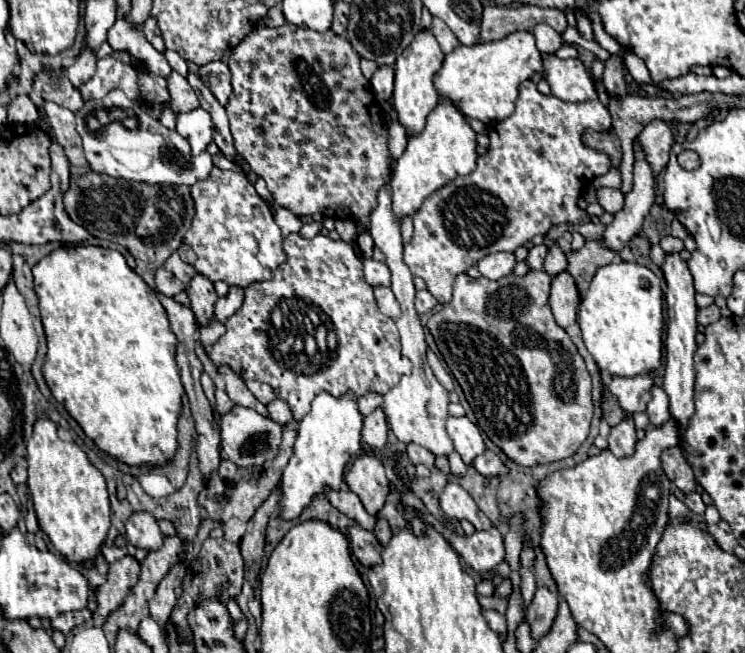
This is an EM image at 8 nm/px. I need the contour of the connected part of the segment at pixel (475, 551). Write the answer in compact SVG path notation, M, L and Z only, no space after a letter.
M427 514L427 518L415 518L411 522L411 528L413 528L415 534L421 534L427 524L435 526L451 542L451 546L459 552L459 556L467 564L471 564L471 568L479 574L493 570L499 562L505 560L503 536L497 528L491 528L487 532L475 532L473 536L457 536L455 532L441 526L441 522L437 522L429 514Z

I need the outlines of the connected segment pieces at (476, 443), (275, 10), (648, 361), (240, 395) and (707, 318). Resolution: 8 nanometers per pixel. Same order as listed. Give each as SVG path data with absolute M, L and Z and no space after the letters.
M449 418L447 420L447 434L455 444L455 452L461 456L461 460L469 466L477 456L485 452L485 444L481 438L479 428L467 418Z
M273 6L269 12L267 12L267 26L269 28L275 28L275 26L283 26L285 24L285 18L283 18L283 12L279 10L279 6Z
M633 262L601 266L579 306L583 342L599 370L611 376L633 378L657 370L663 358L663 324L661 280L649 268Z
M219 366L217 368L219 374L223 376L225 380L225 390L229 394L229 398L237 404L237 406L245 406L245 408L251 408L263 416L267 416L267 408L249 392L249 388L245 386L245 382L229 368L229 366Z
M711 304L709 308L705 308L705 316L697 316L697 322L699 322L699 324L703 324L703 326L709 326L709 324L717 322L719 318L721 318L719 308L717 308L715 304Z

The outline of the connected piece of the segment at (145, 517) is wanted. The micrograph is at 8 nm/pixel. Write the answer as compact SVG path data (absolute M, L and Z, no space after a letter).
M145 512L133 514L127 524L127 542L135 548L143 548L145 552L159 550L163 546L163 536L157 526L157 520Z

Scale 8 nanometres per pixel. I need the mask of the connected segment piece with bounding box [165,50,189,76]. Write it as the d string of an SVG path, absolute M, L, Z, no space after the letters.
M165 50L165 58L167 58L167 62L169 62L169 66L175 70L175 72L179 72L179 74L183 74L183 76L187 76L187 72L189 72L189 68L187 68L187 62L177 54L177 52L173 52L173 50Z

